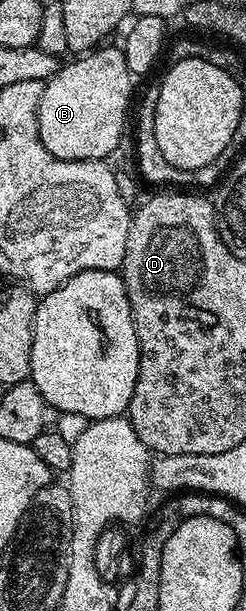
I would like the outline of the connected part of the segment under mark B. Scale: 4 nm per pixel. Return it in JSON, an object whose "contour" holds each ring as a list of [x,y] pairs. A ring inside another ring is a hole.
{"contour":[[[110,44],[102,45],[82,53],[74,62],[60,67],[52,78],[45,82],[43,96],[37,109],[39,136],[43,140],[43,148],[51,152],[60,162],[91,162],[108,159],[108,154],[121,142],[121,133],[125,130],[125,117],[130,117],[129,97],[133,94],[135,75],[127,68],[124,49],[117,50]]]}

